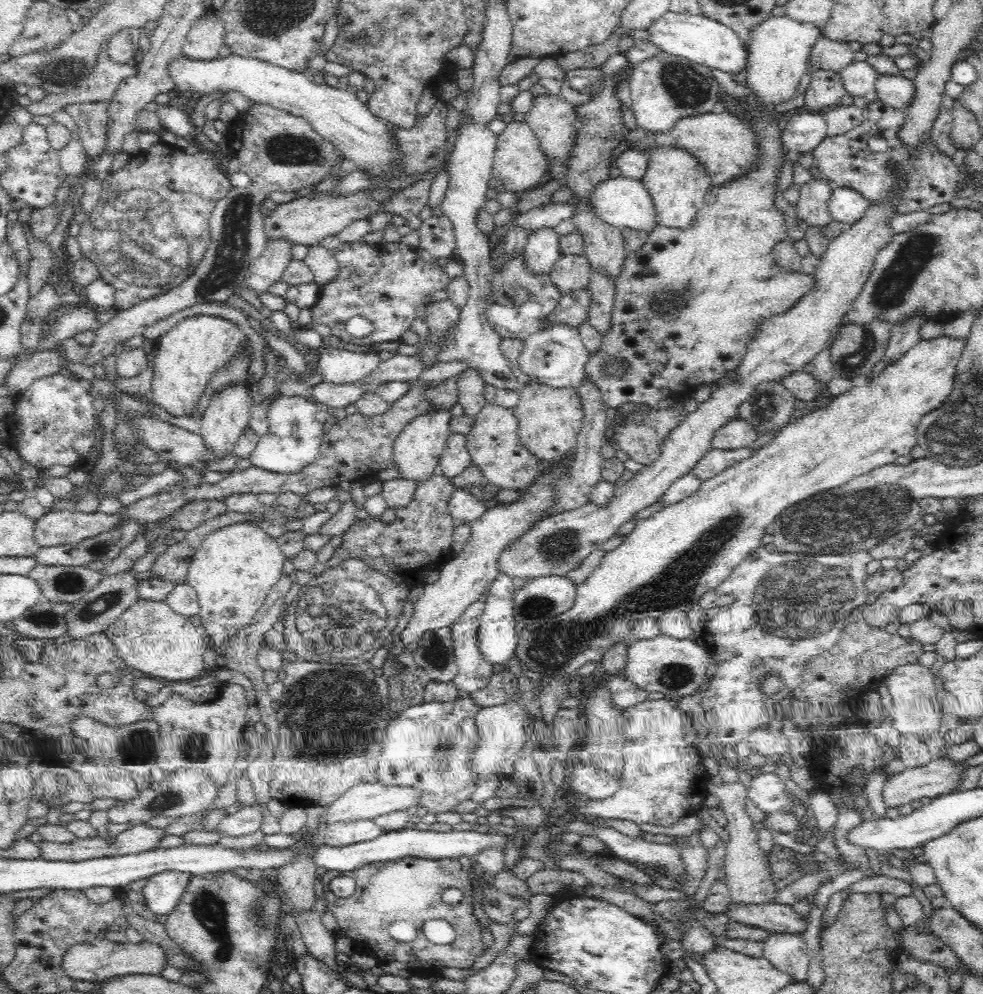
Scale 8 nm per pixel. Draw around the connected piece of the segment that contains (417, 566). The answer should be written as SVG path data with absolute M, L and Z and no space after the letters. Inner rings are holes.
M435 472L428 480L416 483L416 492L412 502L406 508L395 509L395 517L390 523L375 517L361 517L352 526L341 534L340 546L332 558L325 563L327 567L336 568L342 562L350 560L350 558L364 561L371 566L376 572L394 578L397 584L408 586L412 589L414 586L421 584L428 578L430 572L439 570L453 556L450 542L452 532L456 522L448 512L448 500L451 498L455 488L445 476Z

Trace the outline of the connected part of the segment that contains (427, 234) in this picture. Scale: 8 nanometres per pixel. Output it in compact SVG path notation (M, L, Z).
M430 215L421 219L419 244L436 258L453 258L456 253L455 229L448 216Z

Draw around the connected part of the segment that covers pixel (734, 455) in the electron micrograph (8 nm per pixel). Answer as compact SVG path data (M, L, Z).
M751 447L737 448L736 450L710 449L694 465L691 470L700 480L710 480L713 476L718 476L726 468L738 464L742 460L748 460L756 454L757 450Z

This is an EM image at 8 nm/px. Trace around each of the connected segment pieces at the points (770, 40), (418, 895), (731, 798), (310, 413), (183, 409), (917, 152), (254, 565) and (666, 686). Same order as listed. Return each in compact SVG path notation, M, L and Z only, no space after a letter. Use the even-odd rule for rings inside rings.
M779 11L775 16L770 16L768 20L764 20L760 26L756 26L752 30L752 40L748 44L747 54L747 76L746 86L752 88L757 94L757 101L763 102L763 104L780 104L781 102L787 102L787 104L795 104L799 90L797 89L802 74L808 72L810 55L812 52L812 46L816 44L816 40L820 40L822 37L822 31L820 27L816 27L814 22L800 22L792 20L788 14Z
M406 857L395 861L373 862L362 868L349 871L327 871L323 874L325 889L324 905L336 918L339 934L353 942L352 950L356 954L365 954L379 962L398 961L408 964L412 973L437 973L443 968L467 970L484 954L486 947L482 943L482 928L474 916L475 896L472 879L458 859L426 860ZM337 876L350 876L355 882L353 895L347 898L336 897L330 889L330 881ZM450 888L462 891L463 898L456 906L446 904L442 894ZM398 920L411 922L416 936L407 943L399 943L390 934L390 924ZM426 920L445 920L455 930L455 939L450 944L439 945L428 940L424 934Z
M709 781L707 791L718 798L726 817L727 823L724 828L728 832L728 839L722 879L729 888L732 902L737 904L774 903L774 900L778 898L779 888L771 878L767 860L758 844L757 824L745 811L744 800L747 797L747 790L738 781L728 785Z
M281 393L272 397L266 403L265 414L270 427L268 433L260 437L256 448L250 453L249 460L251 464L270 472L282 474L298 472L303 466L312 464L318 456L319 448L325 434L326 420L328 420L330 412L331 410L327 404L308 400L308 398L301 395L283 395Z
M197 314L184 318L166 334L160 336L160 348L155 358L151 398L174 416L188 415L204 394L215 372L240 348L247 337L237 323L226 318Z
M876 99L863 108L863 121L842 135L827 137L814 150L815 168L834 188L848 188L861 194L870 207L892 199L892 215L924 211L948 203L960 190L961 169L945 156L931 136L920 148L911 148L898 137L906 112Z
M254 523L230 524L205 536L200 548L192 556L185 579L190 586L194 587L198 595L199 616L203 622L203 633L209 647L219 651L224 644L224 639L235 635L240 628L250 624L264 604L270 589L280 580L280 576L288 567L288 560L281 551L277 539Z
M662 634L650 640L629 639L624 676L648 694L661 692L666 700L676 702L679 698L694 695L705 684L712 660L706 651L706 647L699 646L694 640L678 640Z

